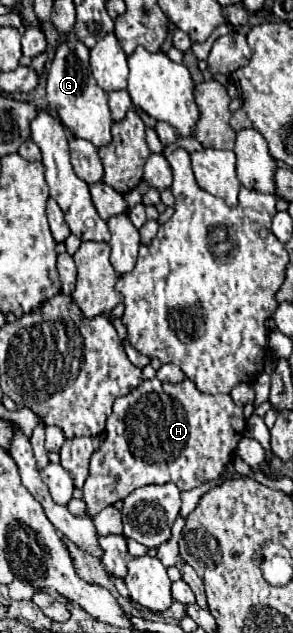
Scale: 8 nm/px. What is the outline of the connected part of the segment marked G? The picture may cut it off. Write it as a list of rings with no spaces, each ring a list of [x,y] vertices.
[[[74,32],[66,36],[66,40],[56,48],[56,56],[52,60],[48,82],[46,82],[46,98],[50,102],[50,110],[60,116],[62,124],[78,138],[90,140],[94,146],[110,144],[110,110],[108,110],[108,94],[96,86],[90,70],[90,48],[80,42]]]

